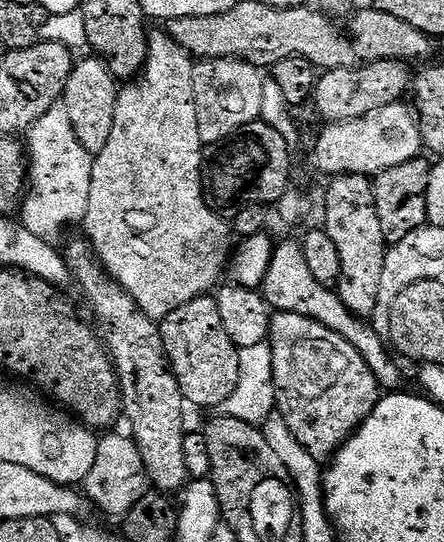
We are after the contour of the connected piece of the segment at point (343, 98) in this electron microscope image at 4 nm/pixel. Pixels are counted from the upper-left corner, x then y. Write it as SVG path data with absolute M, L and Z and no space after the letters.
M391 59L390 61L378 61L377 63L366 63L363 65L357 65L353 68L351 67L343 67L342 69L338 69L337 71L324 71L320 76L320 80L318 81L318 85L316 86L316 94L314 96L314 108L316 107L316 111L321 115L322 118L328 119L329 124L333 123L349 123L351 119L361 119L362 117L366 117L370 113L374 113L375 111L380 111L384 107L390 105L391 103L401 102L405 97L404 94L409 94L410 84L413 82L414 75L413 72L408 72L409 64L407 62L401 61L399 59Z

